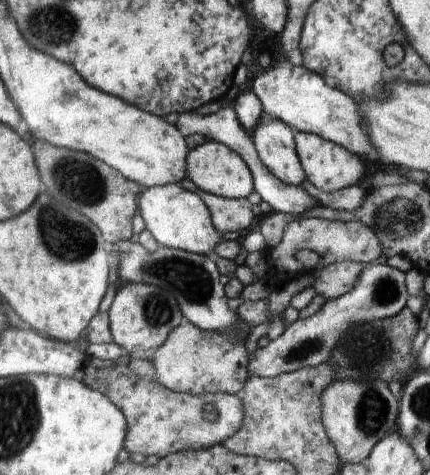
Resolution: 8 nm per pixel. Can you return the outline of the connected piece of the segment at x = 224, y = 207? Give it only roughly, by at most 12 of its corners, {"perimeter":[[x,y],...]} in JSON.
{"perimeter":[[184,176],[181,187],[196,192],[222,234],[244,236],[254,220],[252,204],[200,190]]}

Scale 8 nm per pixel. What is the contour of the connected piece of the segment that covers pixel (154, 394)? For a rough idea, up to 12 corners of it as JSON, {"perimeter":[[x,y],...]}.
{"perimeter":[[127,353],[76,380],[128,420],[126,451],[208,448],[244,422],[239,395],[188,394]]}

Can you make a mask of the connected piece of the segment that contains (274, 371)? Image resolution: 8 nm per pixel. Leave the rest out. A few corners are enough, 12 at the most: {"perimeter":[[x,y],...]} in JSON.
{"perimeter":[[376,262],[257,348],[249,374],[326,363],[350,326],[407,306],[404,272]]}

